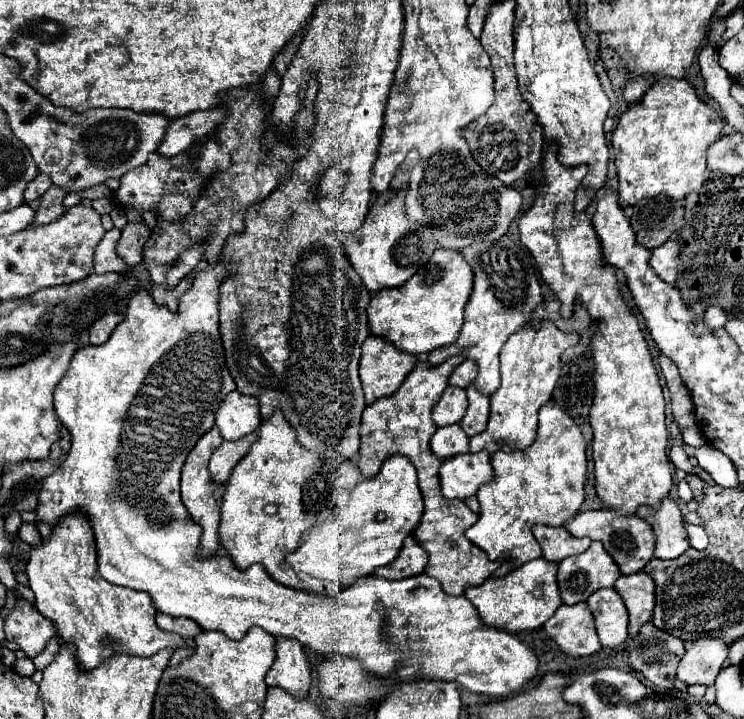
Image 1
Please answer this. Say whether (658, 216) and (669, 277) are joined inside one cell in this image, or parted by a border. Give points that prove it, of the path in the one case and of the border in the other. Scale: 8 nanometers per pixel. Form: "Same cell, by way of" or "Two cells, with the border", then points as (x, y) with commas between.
Two cells, with the border (652, 252), (655, 249), (657, 249), (657, 247), (661, 247), (661, 245), (664, 245), (665, 241), (668, 241), (672, 238), (676, 238)

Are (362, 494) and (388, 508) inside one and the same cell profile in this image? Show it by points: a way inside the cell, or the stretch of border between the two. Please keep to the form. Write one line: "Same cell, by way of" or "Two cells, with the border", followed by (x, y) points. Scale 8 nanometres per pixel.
Same cell, by way of (375, 504)

